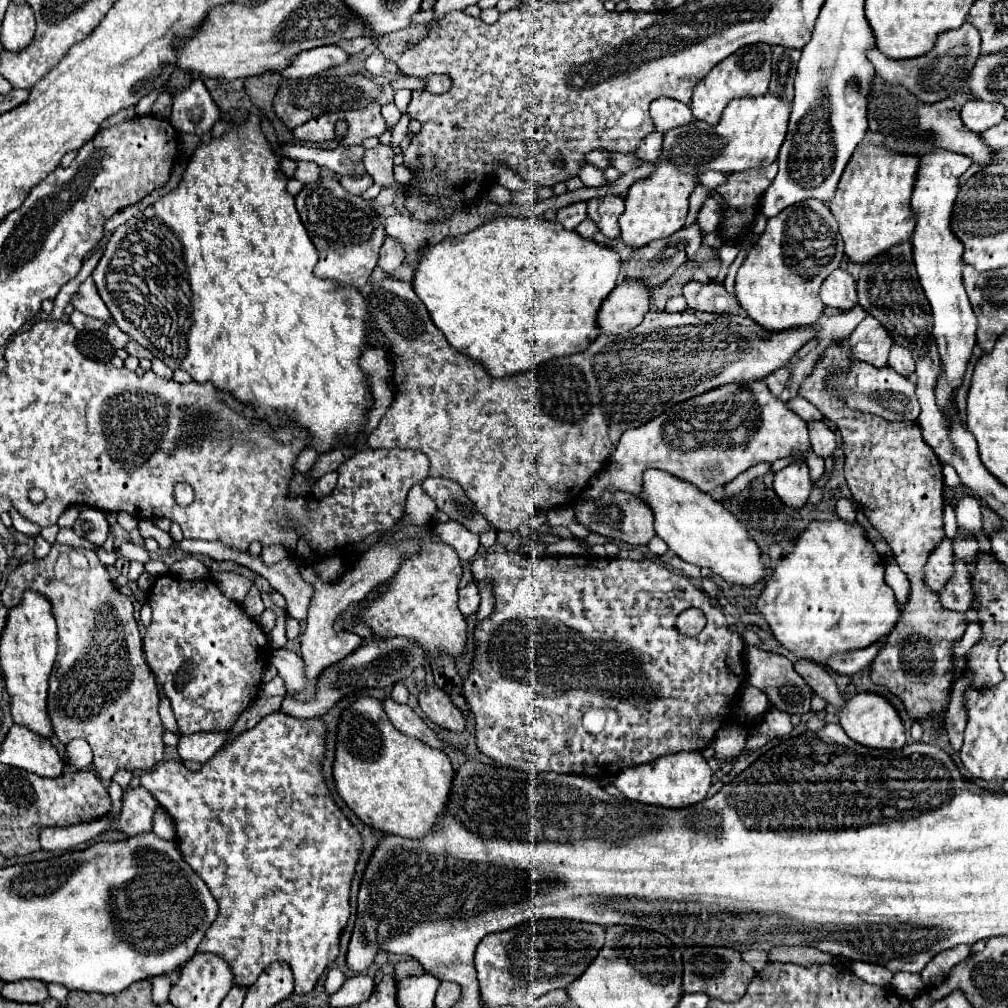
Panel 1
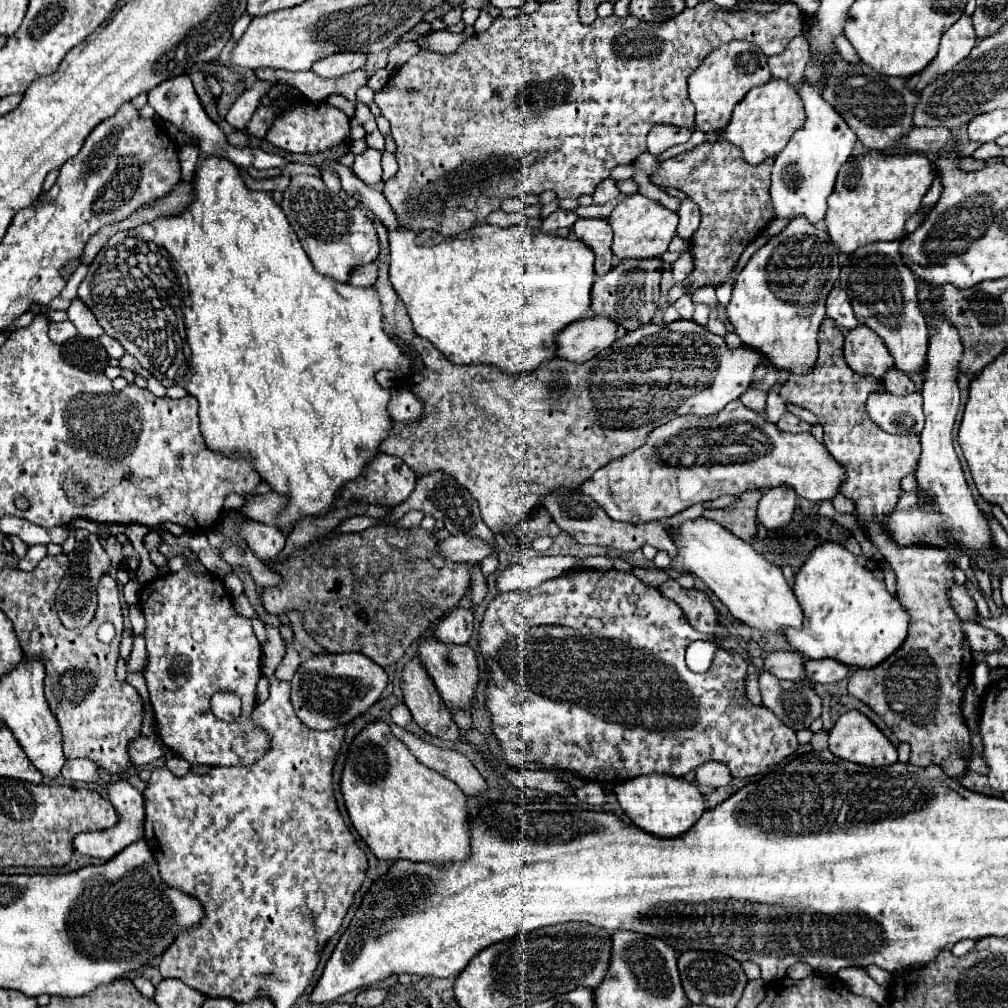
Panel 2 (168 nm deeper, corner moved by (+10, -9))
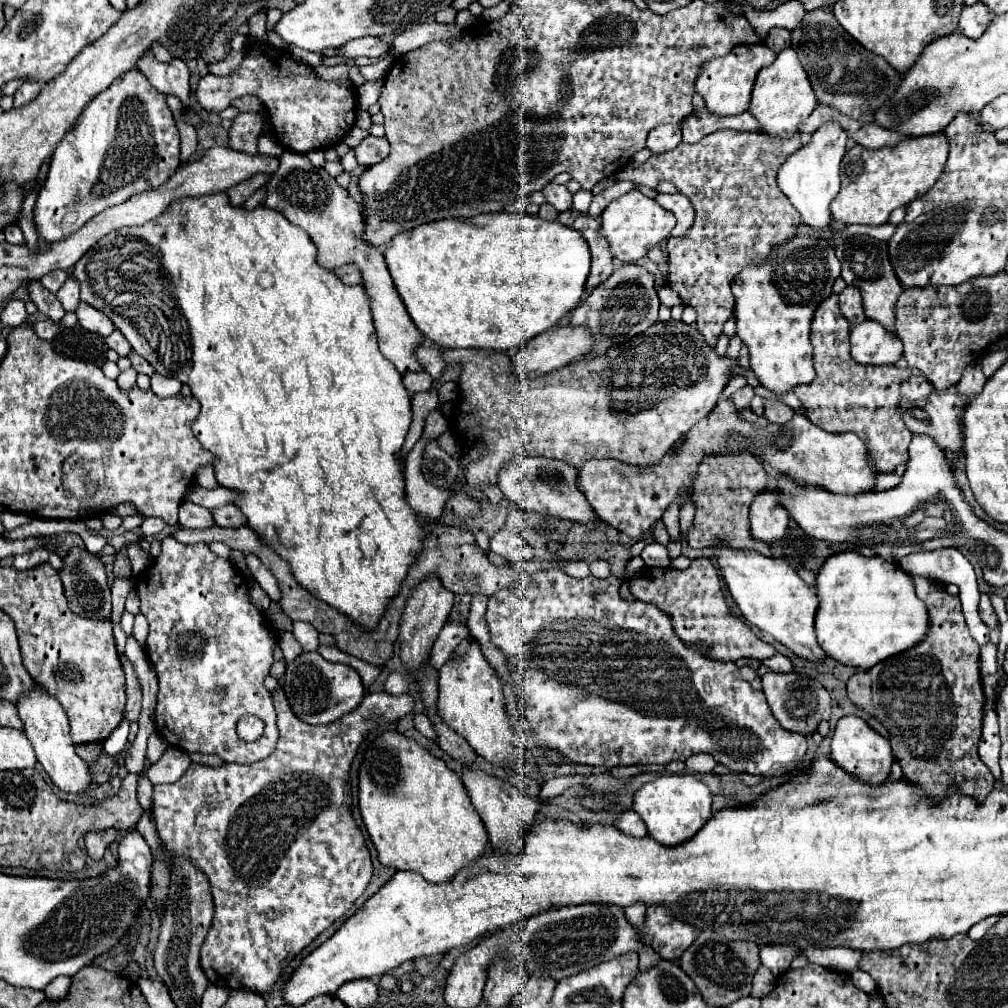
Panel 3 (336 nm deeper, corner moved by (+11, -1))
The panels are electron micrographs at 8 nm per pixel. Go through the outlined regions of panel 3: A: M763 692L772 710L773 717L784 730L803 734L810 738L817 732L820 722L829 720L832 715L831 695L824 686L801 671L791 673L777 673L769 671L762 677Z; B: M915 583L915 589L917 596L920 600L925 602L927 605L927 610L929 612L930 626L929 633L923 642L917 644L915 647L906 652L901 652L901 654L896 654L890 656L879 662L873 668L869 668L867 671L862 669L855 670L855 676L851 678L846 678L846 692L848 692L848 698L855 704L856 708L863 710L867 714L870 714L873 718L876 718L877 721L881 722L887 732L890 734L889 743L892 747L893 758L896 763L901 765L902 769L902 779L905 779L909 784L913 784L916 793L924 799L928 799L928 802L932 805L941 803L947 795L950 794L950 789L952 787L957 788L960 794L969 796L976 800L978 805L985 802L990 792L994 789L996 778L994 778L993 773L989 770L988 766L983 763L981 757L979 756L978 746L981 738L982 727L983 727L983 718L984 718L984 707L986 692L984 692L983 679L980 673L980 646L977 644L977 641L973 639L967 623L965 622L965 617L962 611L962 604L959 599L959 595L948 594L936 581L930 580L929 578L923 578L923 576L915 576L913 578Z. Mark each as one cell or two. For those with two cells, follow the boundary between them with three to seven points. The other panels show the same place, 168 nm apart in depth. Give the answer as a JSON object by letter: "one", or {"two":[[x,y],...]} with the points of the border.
{"A":"one","B":"one"}

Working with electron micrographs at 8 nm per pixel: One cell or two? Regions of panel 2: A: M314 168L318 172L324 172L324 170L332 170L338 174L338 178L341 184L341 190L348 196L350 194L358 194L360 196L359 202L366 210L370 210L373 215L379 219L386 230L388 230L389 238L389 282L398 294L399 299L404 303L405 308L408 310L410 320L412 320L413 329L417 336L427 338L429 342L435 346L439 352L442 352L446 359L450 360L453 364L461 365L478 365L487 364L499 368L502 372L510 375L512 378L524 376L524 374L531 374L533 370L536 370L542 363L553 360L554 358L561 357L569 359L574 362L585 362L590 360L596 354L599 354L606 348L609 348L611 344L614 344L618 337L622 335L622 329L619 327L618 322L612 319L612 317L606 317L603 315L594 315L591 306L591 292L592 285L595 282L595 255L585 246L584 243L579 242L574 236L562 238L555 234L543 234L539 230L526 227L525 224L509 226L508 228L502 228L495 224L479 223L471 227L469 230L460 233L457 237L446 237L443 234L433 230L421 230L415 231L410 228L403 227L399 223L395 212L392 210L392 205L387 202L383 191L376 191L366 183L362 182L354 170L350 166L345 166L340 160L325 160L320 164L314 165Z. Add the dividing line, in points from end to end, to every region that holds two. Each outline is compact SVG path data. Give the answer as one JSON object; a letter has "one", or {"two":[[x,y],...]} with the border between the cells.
{"A":{"two":[[593,315],[570,323],[556,337],[557,356]]}}

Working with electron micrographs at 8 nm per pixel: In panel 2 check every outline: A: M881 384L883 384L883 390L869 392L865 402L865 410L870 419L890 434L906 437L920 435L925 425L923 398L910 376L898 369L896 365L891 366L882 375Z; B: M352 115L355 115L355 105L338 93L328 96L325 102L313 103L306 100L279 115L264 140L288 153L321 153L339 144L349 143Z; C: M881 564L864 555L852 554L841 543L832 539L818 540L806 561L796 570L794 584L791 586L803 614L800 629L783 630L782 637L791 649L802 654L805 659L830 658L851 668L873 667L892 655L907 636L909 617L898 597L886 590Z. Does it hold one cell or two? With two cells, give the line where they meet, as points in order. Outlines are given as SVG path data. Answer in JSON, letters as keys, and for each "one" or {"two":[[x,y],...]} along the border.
{"A":{"two":[[882,390],[895,394],[917,390]]},"B":{"two":[[324,103],[340,109],[349,117]]},"C":"one"}

